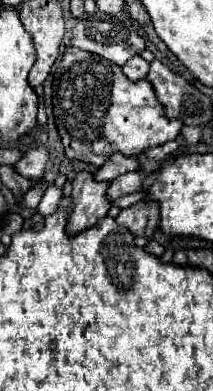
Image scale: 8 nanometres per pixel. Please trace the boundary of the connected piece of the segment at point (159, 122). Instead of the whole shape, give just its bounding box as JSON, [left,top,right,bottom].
[53,48,183,166]

